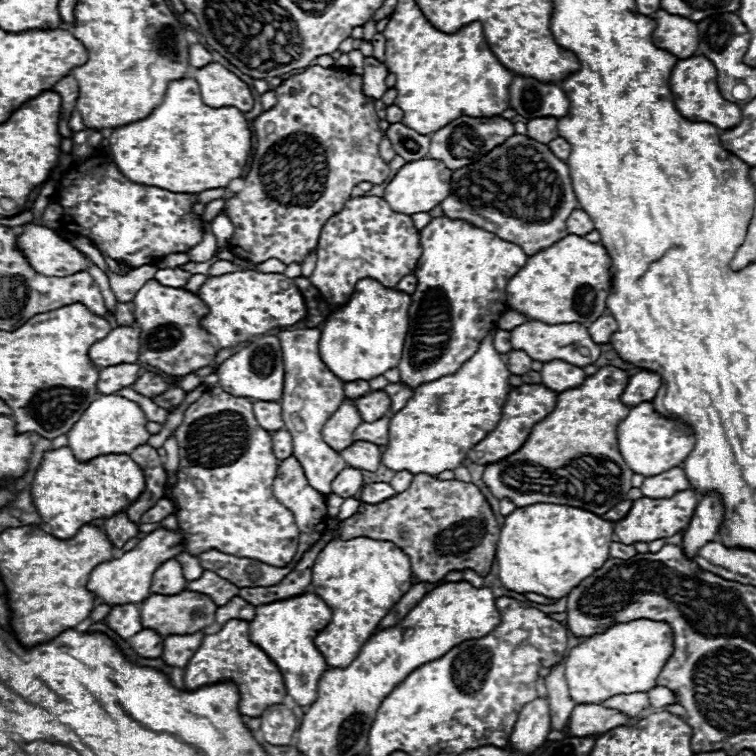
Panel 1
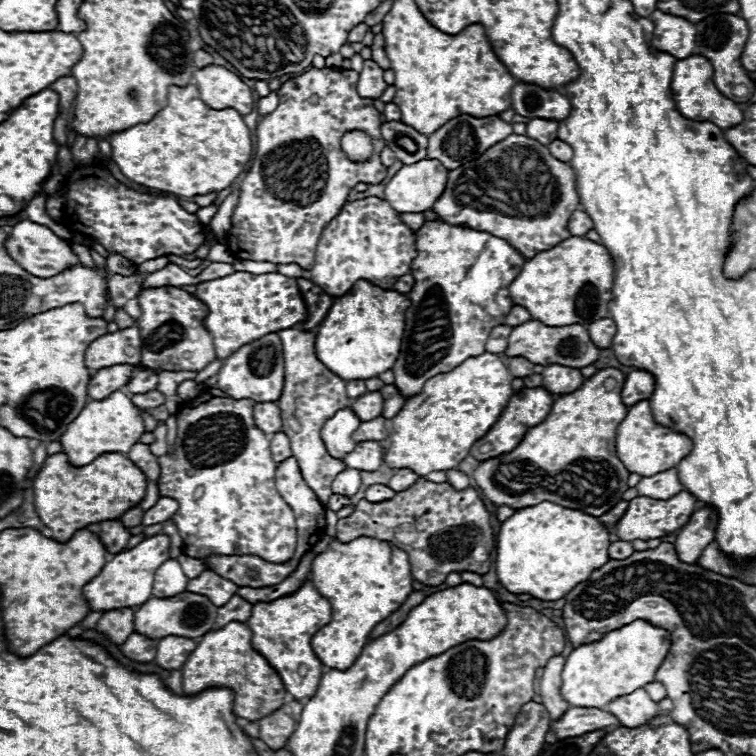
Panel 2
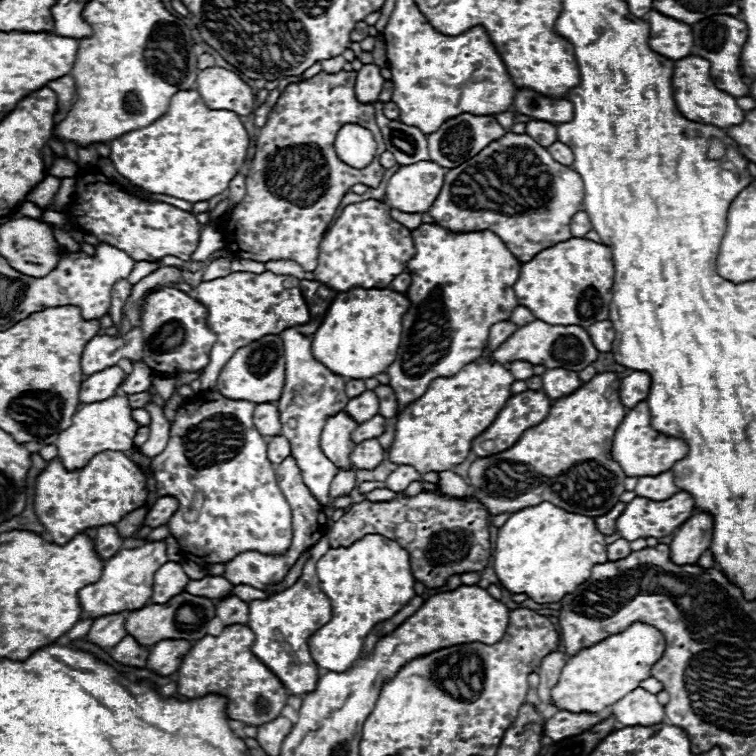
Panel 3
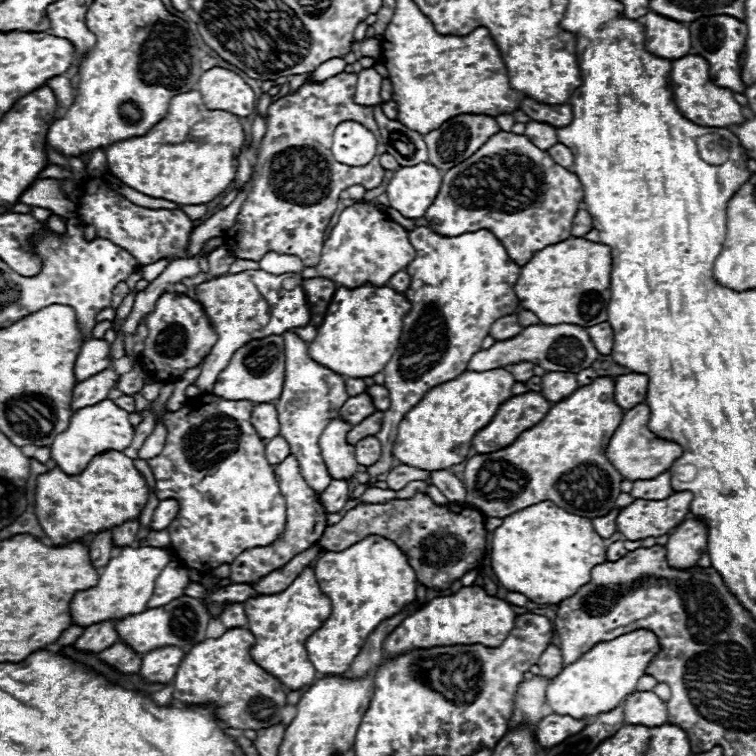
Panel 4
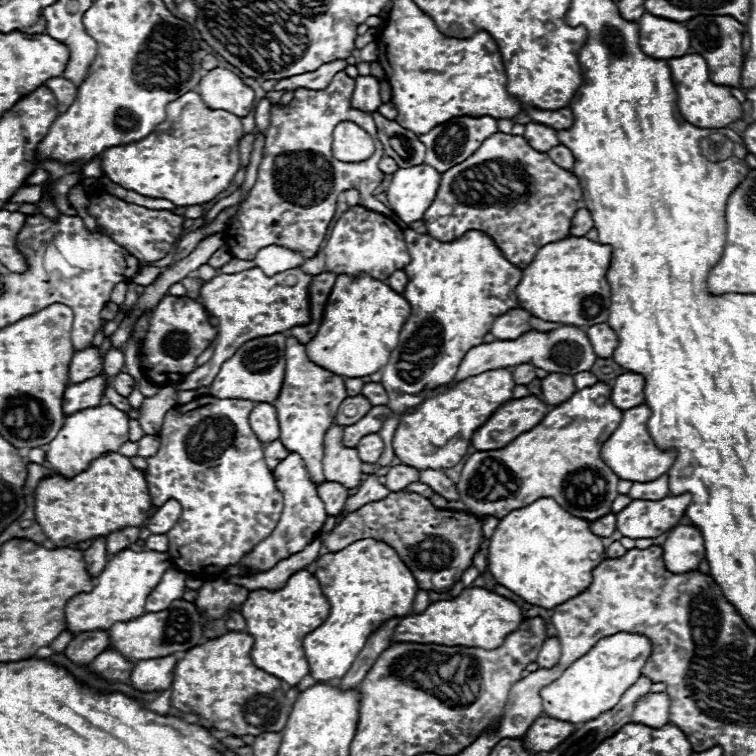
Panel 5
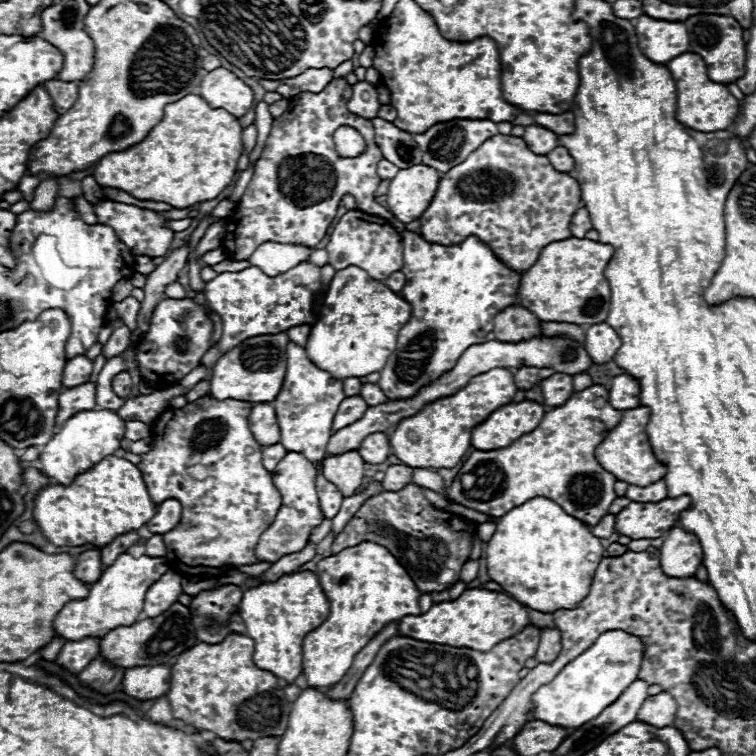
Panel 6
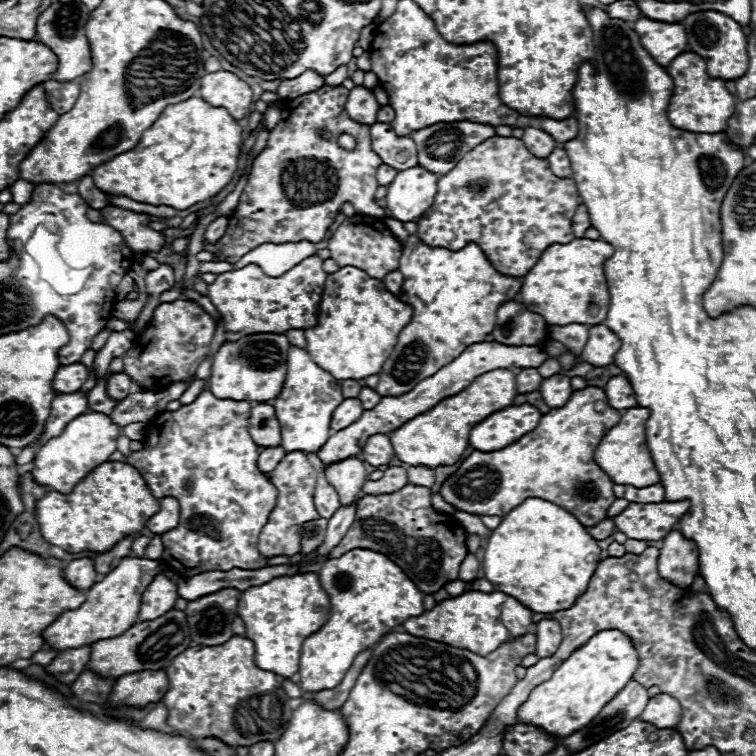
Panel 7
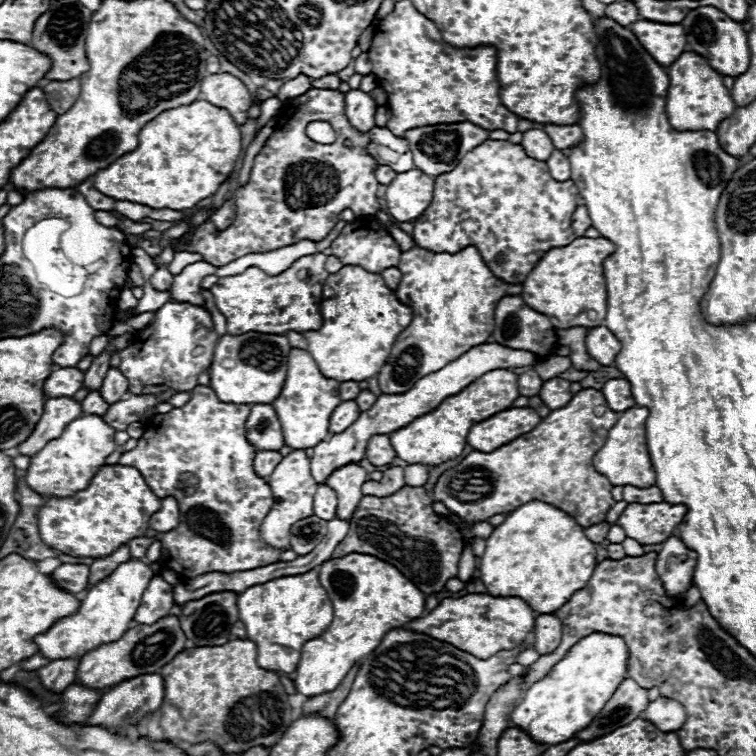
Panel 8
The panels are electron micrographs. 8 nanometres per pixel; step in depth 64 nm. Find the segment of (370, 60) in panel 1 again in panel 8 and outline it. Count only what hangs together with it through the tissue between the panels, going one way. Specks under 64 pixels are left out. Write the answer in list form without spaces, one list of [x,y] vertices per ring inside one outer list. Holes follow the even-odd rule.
[[[350,90],[346,94],[346,116],[348,120],[352,120],[352,126],[360,132],[370,132],[370,128],[374,128],[374,114],[378,104],[374,102],[374,98],[362,90]]]

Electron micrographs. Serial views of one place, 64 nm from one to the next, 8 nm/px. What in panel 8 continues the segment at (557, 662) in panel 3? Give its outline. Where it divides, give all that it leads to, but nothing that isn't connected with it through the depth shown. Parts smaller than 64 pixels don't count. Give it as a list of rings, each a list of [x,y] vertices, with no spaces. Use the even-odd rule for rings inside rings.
[[[540,614],[536,618],[536,640],[534,650],[542,654],[550,654],[558,648],[562,638],[562,622],[554,614]]]

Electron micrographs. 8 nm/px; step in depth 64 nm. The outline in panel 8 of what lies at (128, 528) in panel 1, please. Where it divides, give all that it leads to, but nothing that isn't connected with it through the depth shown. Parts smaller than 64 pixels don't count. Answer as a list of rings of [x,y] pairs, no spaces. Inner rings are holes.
[[[62,564],[52,572],[56,584],[72,594],[78,594],[88,588],[88,576],[90,576],[90,566],[86,564]]]

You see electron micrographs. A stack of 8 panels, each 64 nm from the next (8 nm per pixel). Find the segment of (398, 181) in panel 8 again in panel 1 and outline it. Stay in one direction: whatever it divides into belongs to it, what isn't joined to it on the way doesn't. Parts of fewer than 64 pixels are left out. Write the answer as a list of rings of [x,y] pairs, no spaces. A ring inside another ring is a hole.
[[[422,158],[416,162],[408,162],[398,170],[398,174],[392,178],[392,182],[384,190],[384,200],[394,212],[400,212],[400,214],[430,212],[448,196],[450,182],[452,182],[452,170],[446,168],[442,160]]]

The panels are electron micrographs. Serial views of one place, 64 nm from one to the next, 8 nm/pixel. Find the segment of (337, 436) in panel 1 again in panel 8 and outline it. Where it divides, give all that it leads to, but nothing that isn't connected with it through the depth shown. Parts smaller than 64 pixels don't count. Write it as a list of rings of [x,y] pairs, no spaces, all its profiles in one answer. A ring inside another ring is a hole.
[[[346,464],[344,468],[336,468],[326,478],[328,486],[336,492],[338,496],[338,508],[336,516],[338,518],[352,518],[352,514],[358,508],[362,494],[362,484],[366,482],[366,470],[360,468],[358,464]]]

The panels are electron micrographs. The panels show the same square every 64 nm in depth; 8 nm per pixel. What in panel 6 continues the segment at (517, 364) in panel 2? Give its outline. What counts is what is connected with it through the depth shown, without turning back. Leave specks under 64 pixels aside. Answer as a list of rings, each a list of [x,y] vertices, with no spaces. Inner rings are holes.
[[[520,366],[520,368],[514,372],[514,380],[516,380],[516,386],[518,386],[518,388],[528,390],[528,388],[532,388],[536,382],[540,382],[538,368],[534,368],[534,366]]]

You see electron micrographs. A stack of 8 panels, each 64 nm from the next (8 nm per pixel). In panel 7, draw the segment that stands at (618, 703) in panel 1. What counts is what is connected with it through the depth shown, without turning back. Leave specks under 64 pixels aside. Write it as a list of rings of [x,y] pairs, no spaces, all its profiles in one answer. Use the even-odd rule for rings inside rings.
[[[658,694],[648,700],[644,712],[638,716],[644,722],[656,724],[656,728],[676,728],[680,722],[680,704],[676,698],[668,694]]]

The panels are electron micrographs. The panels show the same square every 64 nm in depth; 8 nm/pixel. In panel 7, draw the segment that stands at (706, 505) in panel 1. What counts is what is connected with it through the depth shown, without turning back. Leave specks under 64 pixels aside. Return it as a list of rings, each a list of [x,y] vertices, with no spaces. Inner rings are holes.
[[[672,530],[664,540],[658,556],[658,572],[678,586],[690,586],[698,574],[698,548],[692,540]]]

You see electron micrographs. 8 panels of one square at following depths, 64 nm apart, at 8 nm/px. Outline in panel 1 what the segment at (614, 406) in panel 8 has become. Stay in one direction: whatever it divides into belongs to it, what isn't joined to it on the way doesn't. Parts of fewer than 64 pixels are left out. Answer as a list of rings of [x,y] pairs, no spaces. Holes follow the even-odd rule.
[[[642,370],[630,376],[628,386],[622,394],[622,402],[628,406],[636,406],[640,402],[652,402],[658,388],[660,388],[660,376],[656,376],[656,372]]]

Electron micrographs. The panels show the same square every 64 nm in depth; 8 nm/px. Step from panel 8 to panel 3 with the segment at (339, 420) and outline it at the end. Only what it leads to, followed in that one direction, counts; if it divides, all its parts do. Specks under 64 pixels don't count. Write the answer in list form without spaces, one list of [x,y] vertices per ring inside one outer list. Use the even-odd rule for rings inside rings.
[[[366,390],[364,394],[360,394],[360,396],[356,396],[356,398],[352,398],[348,402],[346,408],[344,408],[344,412],[350,414],[360,424],[360,422],[370,420],[372,416],[376,416],[378,408],[380,408],[378,396],[372,390]]]

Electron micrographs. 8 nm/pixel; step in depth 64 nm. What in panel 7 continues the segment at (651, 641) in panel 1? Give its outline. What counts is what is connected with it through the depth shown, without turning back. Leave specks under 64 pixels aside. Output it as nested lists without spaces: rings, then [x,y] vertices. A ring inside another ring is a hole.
[[[604,630],[580,646],[550,680],[536,686],[528,700],[520,706],[518,718],[524,724],[538,724],[546,732],[564,738],[584,728],[608,704],[624,684],[628,684],[638,668],[638,652],[632,640],[620,630]]]

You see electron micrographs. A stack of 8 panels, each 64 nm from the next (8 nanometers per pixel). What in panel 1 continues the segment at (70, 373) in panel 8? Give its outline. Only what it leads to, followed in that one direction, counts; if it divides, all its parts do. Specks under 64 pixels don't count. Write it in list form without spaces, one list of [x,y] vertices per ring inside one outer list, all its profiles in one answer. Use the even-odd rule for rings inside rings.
[[[118,326],[106,338],[92,344],[88,356],[98,368],[138,362],[140,348],[140,328],[138,326]]]

